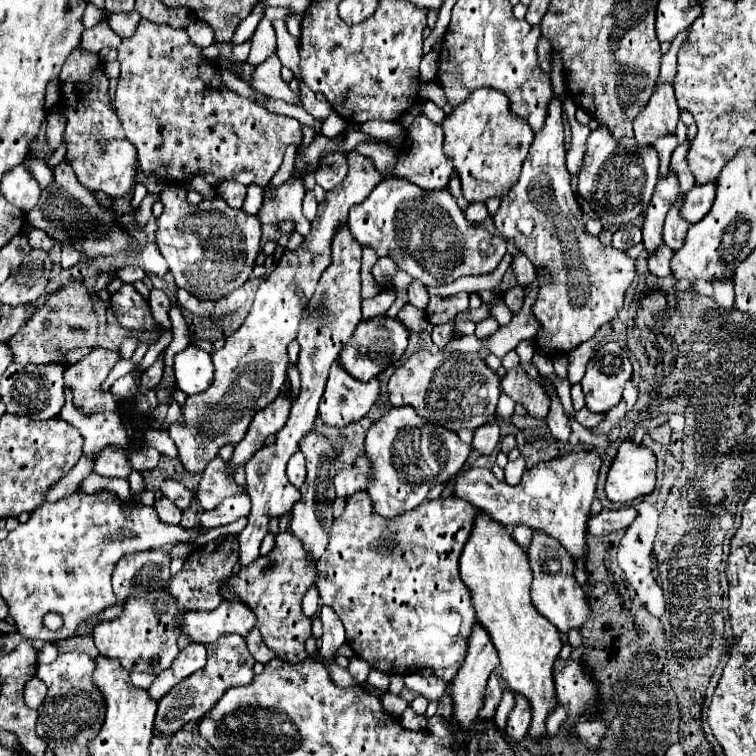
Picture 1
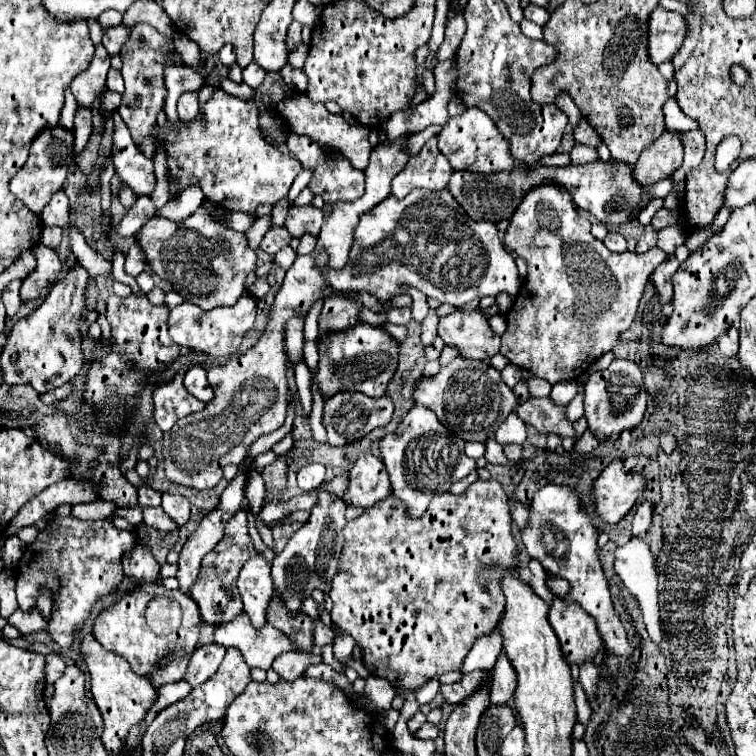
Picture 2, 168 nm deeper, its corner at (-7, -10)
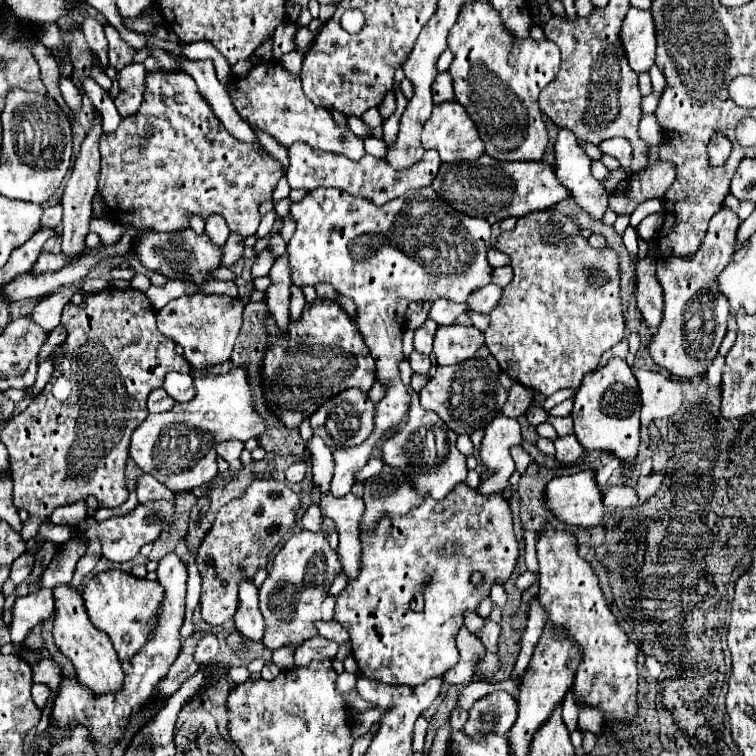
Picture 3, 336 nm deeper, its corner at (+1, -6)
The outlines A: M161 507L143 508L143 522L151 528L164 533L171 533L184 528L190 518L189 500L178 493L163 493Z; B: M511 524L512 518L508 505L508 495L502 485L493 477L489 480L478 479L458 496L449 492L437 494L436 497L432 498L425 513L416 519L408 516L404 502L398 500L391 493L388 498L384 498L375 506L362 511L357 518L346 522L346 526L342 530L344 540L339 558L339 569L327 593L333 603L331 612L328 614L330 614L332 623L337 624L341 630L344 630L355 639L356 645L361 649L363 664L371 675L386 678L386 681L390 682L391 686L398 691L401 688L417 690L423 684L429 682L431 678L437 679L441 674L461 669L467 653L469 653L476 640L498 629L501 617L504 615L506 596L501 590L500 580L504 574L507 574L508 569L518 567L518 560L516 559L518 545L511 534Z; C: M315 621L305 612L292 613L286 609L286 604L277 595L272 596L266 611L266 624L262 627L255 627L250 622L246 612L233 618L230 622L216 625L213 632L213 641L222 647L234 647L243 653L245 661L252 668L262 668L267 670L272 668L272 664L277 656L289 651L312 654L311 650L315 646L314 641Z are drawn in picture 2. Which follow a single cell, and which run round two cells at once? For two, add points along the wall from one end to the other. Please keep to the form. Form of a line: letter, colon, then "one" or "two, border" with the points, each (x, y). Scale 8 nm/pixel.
A: two, border (159, 507), (170, 517), (179, 527)
B: one
C: two, border (266, 624), (269, 623), (280, 630), (295, 645), (294, 650)

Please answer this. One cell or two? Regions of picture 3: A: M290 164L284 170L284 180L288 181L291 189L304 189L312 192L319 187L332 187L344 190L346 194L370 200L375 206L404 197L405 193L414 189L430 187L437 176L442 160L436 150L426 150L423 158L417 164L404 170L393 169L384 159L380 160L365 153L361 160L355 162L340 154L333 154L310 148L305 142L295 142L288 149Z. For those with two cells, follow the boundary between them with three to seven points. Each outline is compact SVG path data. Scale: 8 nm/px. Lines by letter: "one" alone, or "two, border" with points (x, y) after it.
A: one

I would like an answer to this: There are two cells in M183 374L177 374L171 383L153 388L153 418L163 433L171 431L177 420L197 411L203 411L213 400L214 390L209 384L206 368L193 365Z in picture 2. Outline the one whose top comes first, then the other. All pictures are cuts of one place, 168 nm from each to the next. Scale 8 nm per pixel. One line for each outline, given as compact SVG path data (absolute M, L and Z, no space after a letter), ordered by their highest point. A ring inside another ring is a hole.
M193 365L185 372L183 385L185 389L197 398L201 403L209 403L213 400L214 390L209 384L206 368Z
M177 374L171 383L153 388L153 418L163 433L171 431L177 420L197 411L203 411L206 403L193 397L183 385L183 374Z

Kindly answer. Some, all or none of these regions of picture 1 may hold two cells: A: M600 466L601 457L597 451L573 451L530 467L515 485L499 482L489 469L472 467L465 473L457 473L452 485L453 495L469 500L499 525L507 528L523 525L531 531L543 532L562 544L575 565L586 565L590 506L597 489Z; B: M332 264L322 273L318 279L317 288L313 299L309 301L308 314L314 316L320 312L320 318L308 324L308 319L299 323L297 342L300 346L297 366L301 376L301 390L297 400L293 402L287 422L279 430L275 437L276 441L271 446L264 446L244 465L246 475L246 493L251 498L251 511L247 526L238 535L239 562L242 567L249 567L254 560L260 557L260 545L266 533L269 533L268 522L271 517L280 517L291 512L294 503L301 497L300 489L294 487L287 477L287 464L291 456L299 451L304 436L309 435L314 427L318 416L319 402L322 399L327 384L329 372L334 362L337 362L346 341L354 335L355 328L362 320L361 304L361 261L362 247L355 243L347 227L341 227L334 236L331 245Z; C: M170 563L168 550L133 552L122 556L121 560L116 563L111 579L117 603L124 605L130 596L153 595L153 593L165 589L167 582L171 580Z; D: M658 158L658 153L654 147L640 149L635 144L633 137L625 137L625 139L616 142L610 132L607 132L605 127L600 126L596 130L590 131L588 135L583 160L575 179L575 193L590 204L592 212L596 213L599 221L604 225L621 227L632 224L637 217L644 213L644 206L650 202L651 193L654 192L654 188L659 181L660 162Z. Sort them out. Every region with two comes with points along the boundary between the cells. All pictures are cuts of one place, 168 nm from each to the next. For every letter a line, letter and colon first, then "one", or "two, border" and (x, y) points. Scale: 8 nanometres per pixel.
A: one
B: one
C: one
D: one

